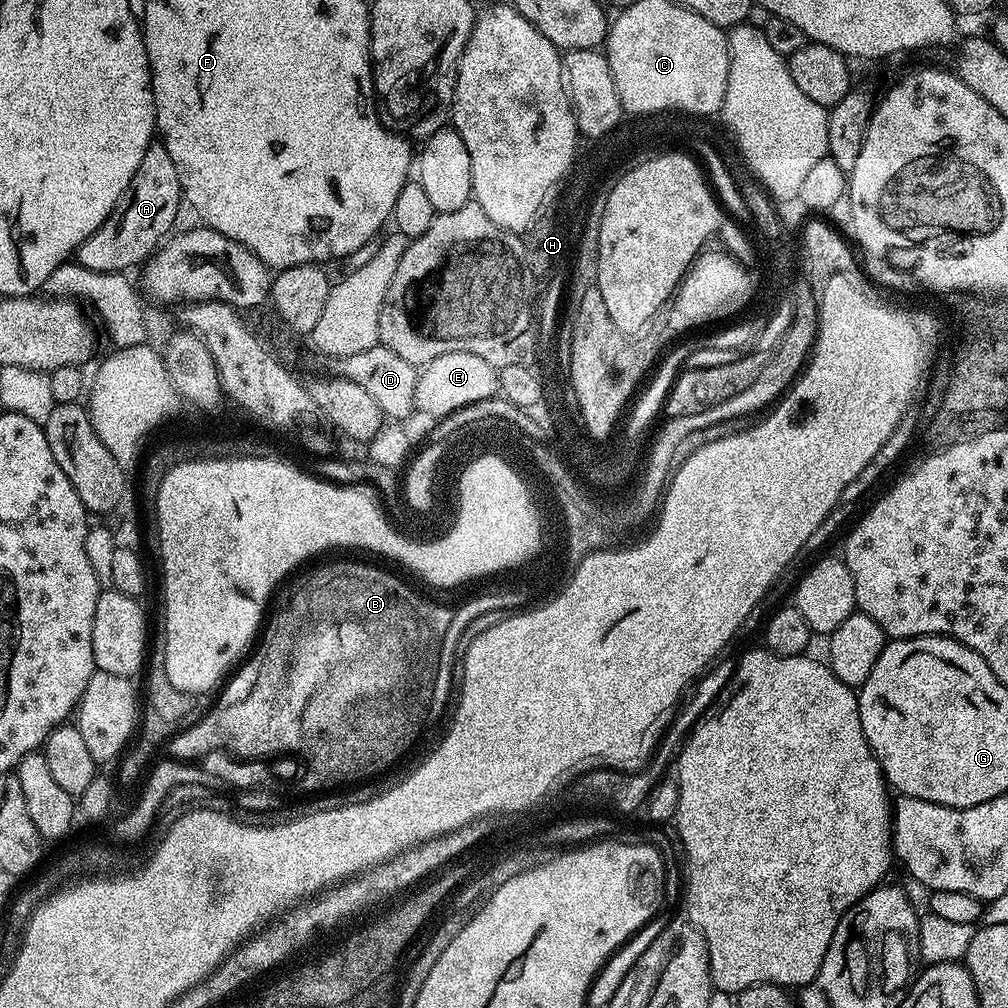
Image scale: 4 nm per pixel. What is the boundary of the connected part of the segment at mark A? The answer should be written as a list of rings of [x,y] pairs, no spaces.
[[[154,142],[146,154],[142,154],[142,162],[138,165],[138,170],[134,170],[130,186],[106,222],[102,222],[102,226],[98,226],[98,230],[94,230],[94,234],[90,234],[90,238],[86,238],[86,242],[82,242],[76,249],[75,263],[95,272],[121,274],[127,273],[127,268],[132,268],[135,264],[143,265],[177,227],[175,224],[180,216],[180,204],[182,208],[178,169],[170,159],[170,150],[166,150],[162,142]]]

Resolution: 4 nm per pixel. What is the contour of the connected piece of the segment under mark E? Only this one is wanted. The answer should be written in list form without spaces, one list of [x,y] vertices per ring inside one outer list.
[[[451,352],[427,361],[419,369],[416,378],[416,403],[428,416],[436,418],[451,417],[452,412],[460,407],[470,406],[474,402],[482,402],[486,398],[497,395],[498,372],[478,354]]]

